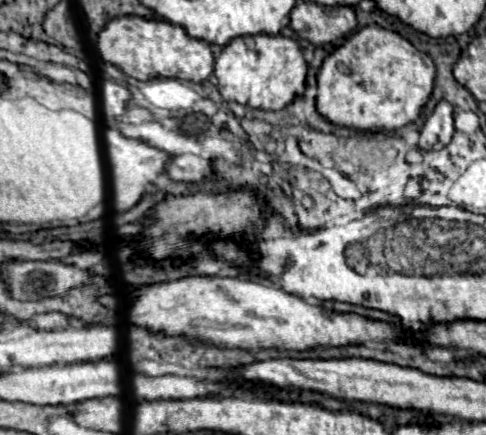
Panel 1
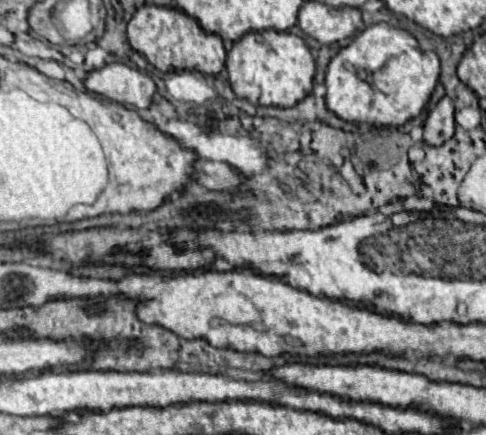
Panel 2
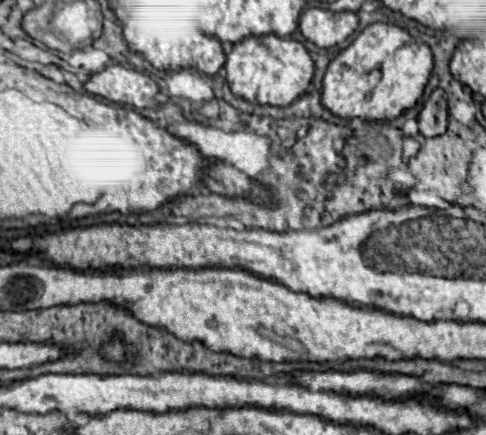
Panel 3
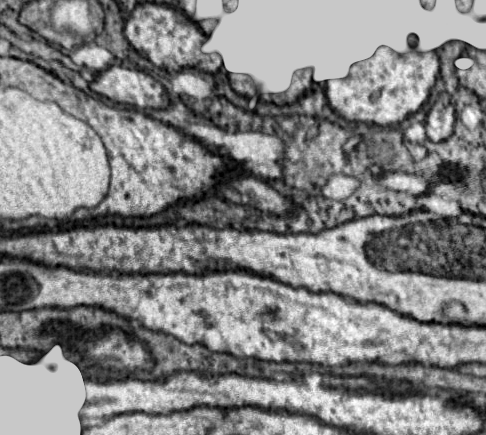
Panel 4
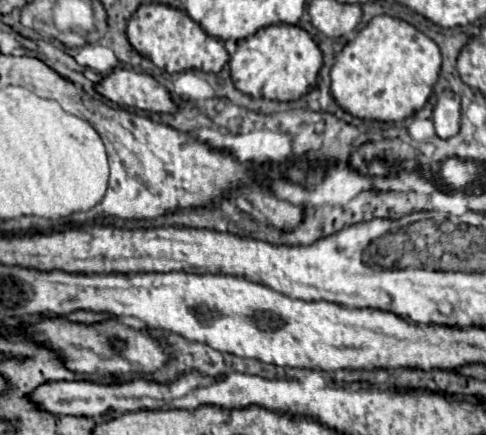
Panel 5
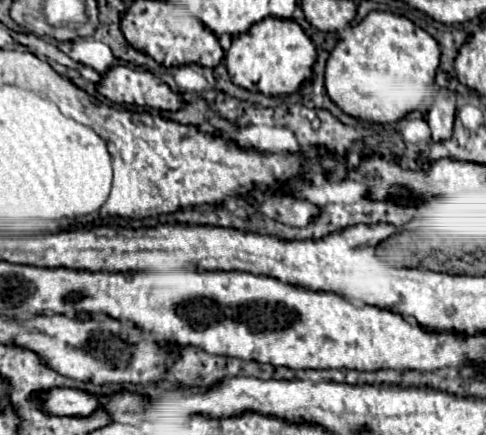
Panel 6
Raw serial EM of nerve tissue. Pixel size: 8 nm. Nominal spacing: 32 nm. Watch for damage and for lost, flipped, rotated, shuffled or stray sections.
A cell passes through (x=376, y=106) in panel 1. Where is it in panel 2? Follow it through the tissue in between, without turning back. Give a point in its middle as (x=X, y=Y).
(x=384, y=78)

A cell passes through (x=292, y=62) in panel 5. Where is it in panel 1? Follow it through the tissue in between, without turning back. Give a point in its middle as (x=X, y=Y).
(x=264, y=72)

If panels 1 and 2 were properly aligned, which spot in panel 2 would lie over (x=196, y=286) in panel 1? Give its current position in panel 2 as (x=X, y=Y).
(x=213, y=283)

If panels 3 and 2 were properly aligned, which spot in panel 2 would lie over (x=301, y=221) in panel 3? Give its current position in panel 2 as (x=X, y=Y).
(x=306, y=223)

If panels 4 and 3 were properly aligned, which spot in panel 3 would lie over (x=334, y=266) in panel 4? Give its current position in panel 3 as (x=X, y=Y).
(x=333, y=269)

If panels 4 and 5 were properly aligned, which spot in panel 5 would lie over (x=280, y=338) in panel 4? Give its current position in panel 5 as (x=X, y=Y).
(x=279, y=341)

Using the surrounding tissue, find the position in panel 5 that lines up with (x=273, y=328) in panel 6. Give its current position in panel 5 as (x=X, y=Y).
(x=271, y=333)

